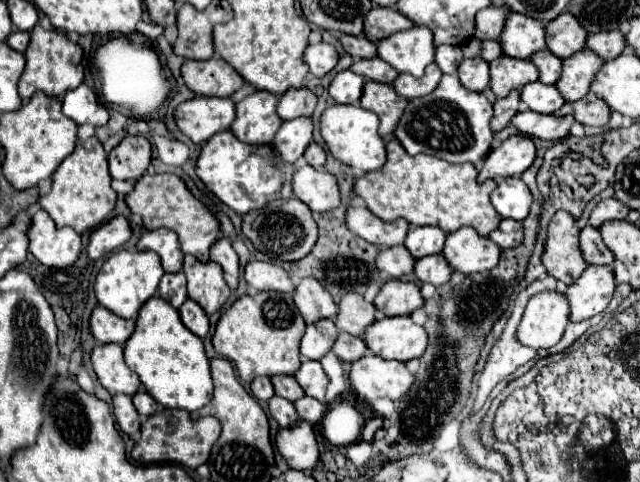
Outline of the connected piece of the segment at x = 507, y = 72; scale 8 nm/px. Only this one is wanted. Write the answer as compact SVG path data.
M501 55L491 65L491 91L497 97L505 97L511 89L521 89L527 83L539 79L537 67L527 59L511 59Z

